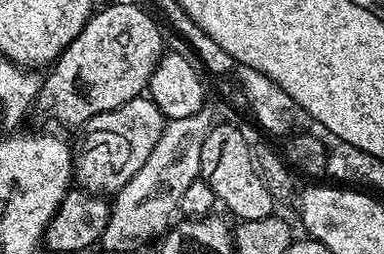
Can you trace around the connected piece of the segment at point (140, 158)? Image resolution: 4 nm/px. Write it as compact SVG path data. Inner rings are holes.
M146 95L134 97L128 103L116 107L112 111L104 111L100 115L91 117L84 125L86 134L82 137L82 154L79 157L77 154L76 157L76 175L78 173L83 183L92 189L90 191L98 191L94 189L110 189L109 191L123 189L132 179L132 175L136 175L136 171L140 171L140 167L144 167L148 155L152 155L163 128L164 114L162 110L158 108L154 100Z

